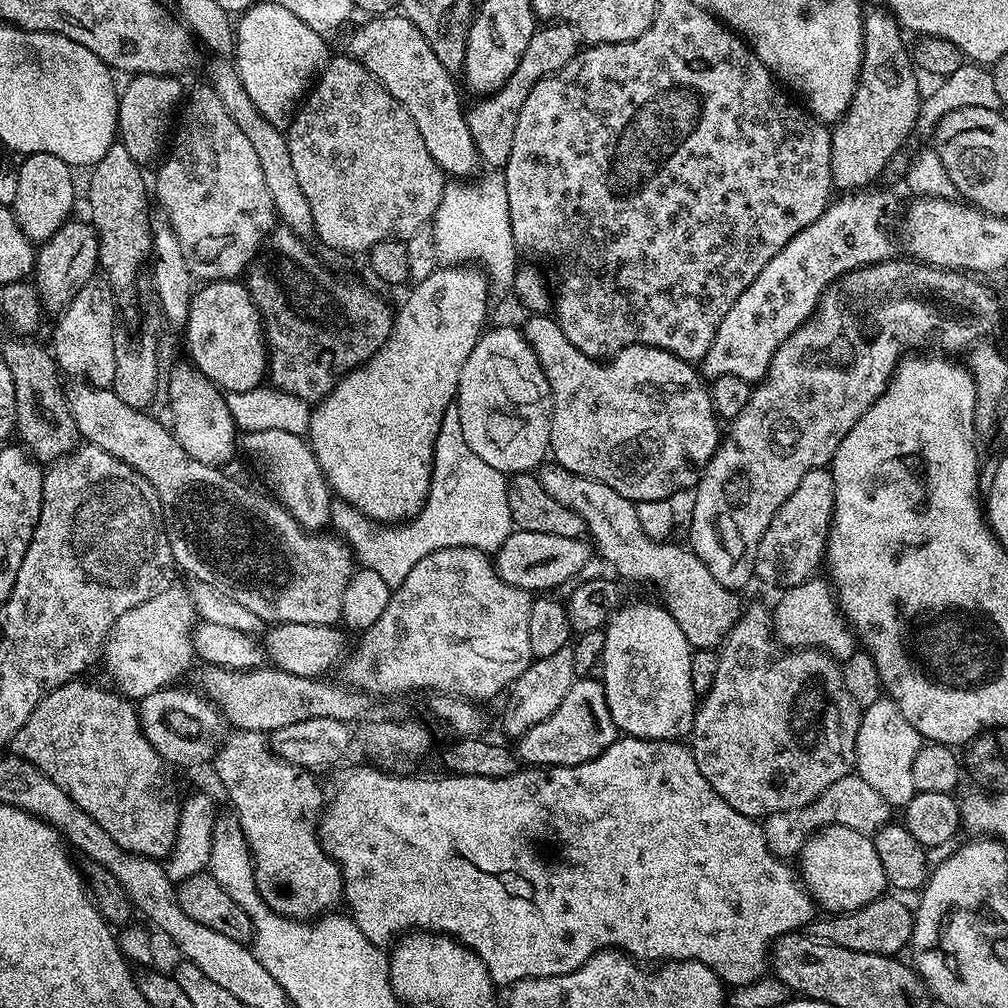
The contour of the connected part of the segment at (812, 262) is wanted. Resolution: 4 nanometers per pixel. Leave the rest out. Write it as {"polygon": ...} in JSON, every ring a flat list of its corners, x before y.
{"polygon":[[878,186,869,187,867,190,845,191,841,200,833,199,828,209,810,226,806,226,746,286,746,290,730,306,726,318,716,327,714,342,702,361,702,372,705,377,715,378,726,374,739,374,741,378,749,382,759,382,768,374,768,367,782,342,790,338,796,329,807,320,812,319,812,313,816,311,821,296,829,286,836,283,840,277,856,268,863,268,865,264,880,264,883,260,893,259,892,236,887,232,888,215,892,212,896,200,888,192,883,192]]}

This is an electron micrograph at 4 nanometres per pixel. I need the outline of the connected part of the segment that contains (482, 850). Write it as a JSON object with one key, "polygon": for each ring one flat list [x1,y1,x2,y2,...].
{"polygon":[[624,736,617,738,608,749,598,758,594,758,590,762,582,762,574,766,562,766,554,768,551,766,524,766,514,774,503,776,502,778,482,778,481,776,457,776,455,774,439,774,440,776,395,776,392,770,385,770,380,766,373,766,371,763,363,762,364,764,356,764,353,768,341,767,340,773,336,776,336,785,333,786,332,792,327,797,323,813,318,821,318,839,323,846,324,851,335,860,340,868,340,877,344,880,344,891,342,893,343,903,348,903,347,911,350,913,352,920,362,930,362,934,366,934,366,938,370,938,370,942,377,946,388,946,397,938,413,931,431,932,433,934,443,934,450,936,454,940,460,941,465,948,472,949,480,960,486,966,486,970,492,976,492,983,496,986,511,986,518,980,528,980,532,976,561,976,567,972,572,972,578,966,582,965,593,956,595,952,605,950,619,950,632,957,637,962,645,962,644,960,656,960,655,962,667,962,670,960,697,960,706,966,710,966,710,970,714,970,714,974,728,986,741,986,754,982,760,976,765,975,766,969,770,964,770,945,773,942,779,941,781,936,788,933,795,933,801,926,811,925,814,919,814,901,808,895,808,889,803,887,798,879,797,873,794,871,791,863,785,862,781,857,776,856,770,849,764,837,763,827,753,817,742,814,738,810,734,810,734,806,730,806,730,802,726,802,721,796,712,789,710,782,706,782,706,778,702,778,702,774,698,770,698,766,692,757,692,749,687,743,677,742,675,740,638,740,635,736]]}

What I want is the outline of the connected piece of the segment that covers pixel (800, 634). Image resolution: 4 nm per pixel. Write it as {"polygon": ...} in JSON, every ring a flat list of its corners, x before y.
{"polygon":[[813,578,793,588,783,589,779,593,780,601,777,602,776,609,773,607,770,612,771,629,775,639,785,649,818,648,843,662,857,651,858,641,855,632,850,630,844,613,840,611,833,585,827,579,824,580]]}

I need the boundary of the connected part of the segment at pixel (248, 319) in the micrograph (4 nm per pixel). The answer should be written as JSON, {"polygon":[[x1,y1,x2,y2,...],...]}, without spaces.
{"polygon":[[239,279,213,280,200,287,192,293,188,321,182,329,188,347,187,359,225,393,261,387,268,370,268,350,260,311,252,295]]}

